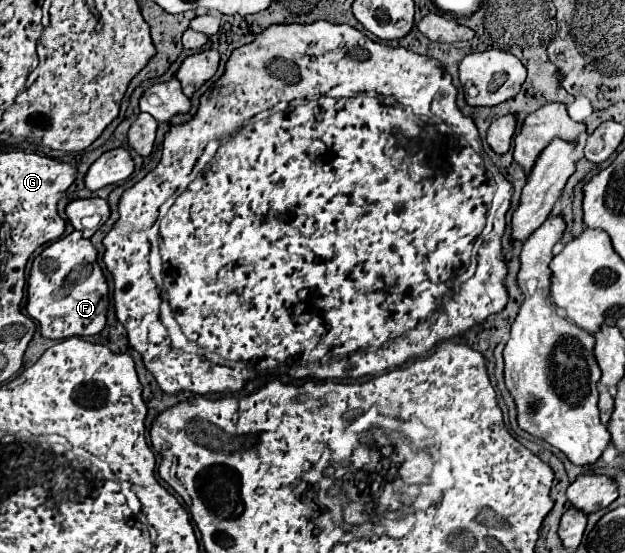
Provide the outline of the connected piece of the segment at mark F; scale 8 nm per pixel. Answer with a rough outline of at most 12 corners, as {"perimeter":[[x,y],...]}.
{"perimeter":[[82,232],[46,246],[28,278],[42,336],[92,336],[110,300]]}

